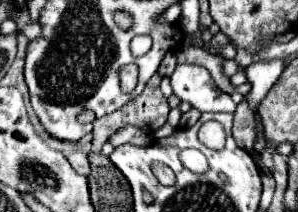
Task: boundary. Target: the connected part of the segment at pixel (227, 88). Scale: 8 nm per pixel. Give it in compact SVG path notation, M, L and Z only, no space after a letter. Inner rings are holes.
M182 46L180 50L178 50L178 62L186 62L186 64L200 64L200 66L204 66L204 68L208 68L210 70L210 74L214 76L214 80L218 82L218 86L224 90L224 92L228 92L228 94L232 94L234 90L236 92L240 92L240 94L248 94L250 92L250 84L246 82L246 84L242 84L242 86L232 86L230 84L230 80L222 74L222 64L220 64L220 58L218 56L214 56L214 54L210 54L210 52L206 52L204 48L196 48L196 46Z

